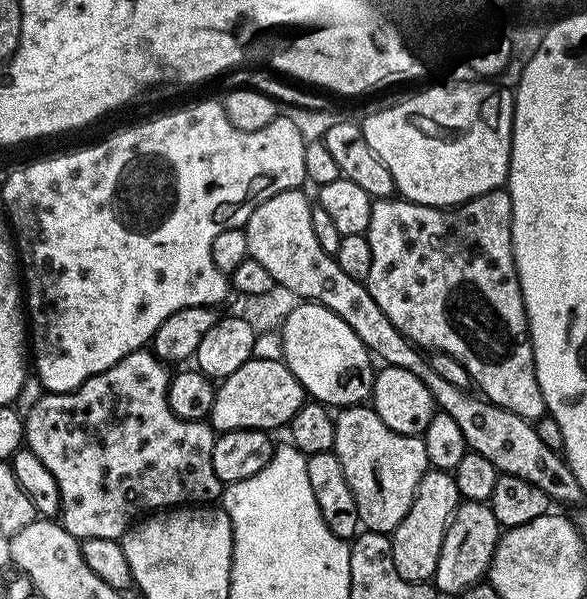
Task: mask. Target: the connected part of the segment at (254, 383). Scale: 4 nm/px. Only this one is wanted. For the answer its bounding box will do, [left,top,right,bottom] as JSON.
[208,357,307,433]

